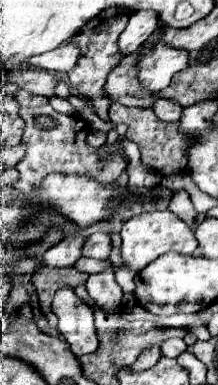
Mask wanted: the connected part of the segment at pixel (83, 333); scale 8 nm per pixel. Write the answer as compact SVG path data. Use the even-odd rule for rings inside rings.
M70 287L56 291L52 311L56 311L58 331L74 355L80 357L98 349L94 311L84 305Z

